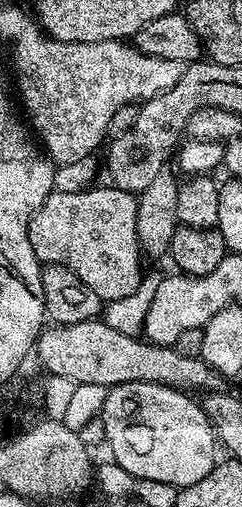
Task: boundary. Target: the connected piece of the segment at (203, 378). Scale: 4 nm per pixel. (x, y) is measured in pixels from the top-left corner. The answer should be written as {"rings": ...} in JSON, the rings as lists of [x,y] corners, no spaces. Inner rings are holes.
{"rings":[[[105,318],[80,321],[76,325],[50,325],[39,334],[36,344],[36,356],[47,367],[47,372],[56,377],[68,377],[76,385],[82,383],[86,387],[102,387],[109,389],[121,383],[159,383],[165,387],[175,387],[187,393],[205,393],[219,386],[220,377],[201,357],[183,355],[174,347],[160,347],[145,338],[133,339],[126,331],[105,323]]]}

